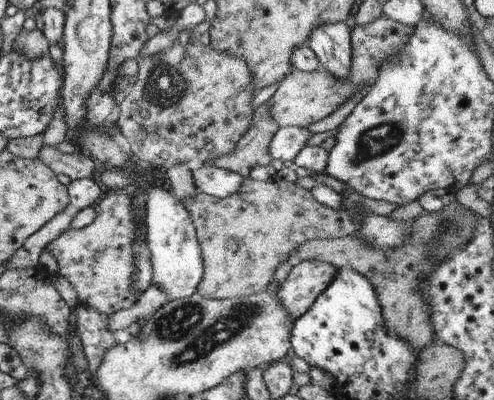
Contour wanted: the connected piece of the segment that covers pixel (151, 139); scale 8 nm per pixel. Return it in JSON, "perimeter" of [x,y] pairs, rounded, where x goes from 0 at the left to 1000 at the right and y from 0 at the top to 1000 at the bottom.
{"perimeter":[[[350,103],[350,113],[334,128],[312,135],[302,143],[275,145],[277,158],[277,198],[265,218],[261,218],[261,233],[253,243],[243,243],[237,253],[229,300],[229,313],[241,323],[241,333],[257,348],[265,383],[273,388],[285,403],[298,403],[304,418],[318,428],[328,428],[340,415],[374,410],[389,398],[401,398],[403,403],[417,405],[427,398],[439,398],[439,393],[451,393],[460,383],[468,383],[476,373],[482,350],[492,343],[492,333],[500,328],[500,318],[508,313],[508,290],[512,288],[512,258],[508,248],[514,240],[512,208],[508,208],[508,178],[500,173],[492,143],[478,143],[476,138],[464,138],[457,130],[435,128],[427,123],[427,113],[411,113],[401,103],[374,113],[364,113],[360,103]]]}

